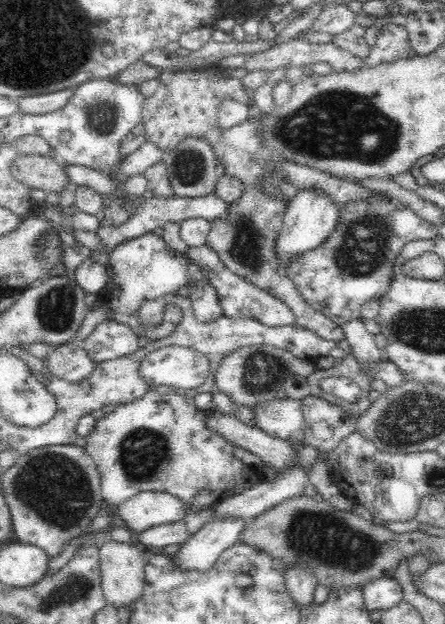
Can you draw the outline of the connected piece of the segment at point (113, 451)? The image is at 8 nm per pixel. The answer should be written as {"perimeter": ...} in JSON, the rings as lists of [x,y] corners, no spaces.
{"perimeter":[[[151,388],[141,399],[116,405],[112,413],[95,421],[94,430],[86,436],[86,453],[96,465],[101,480],[103,498],[121,506],[141,491],[159,491],[175,495],[183,503],[187,513],[206,509],[212,503],[221,502],[236,493],[262,482],[261,470],[239,461],[234,454],[235,446],[208,428],[208,411],[195,407],[186,395],[160,394]]]}

